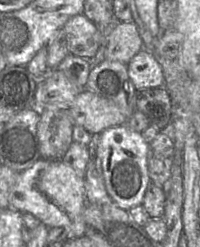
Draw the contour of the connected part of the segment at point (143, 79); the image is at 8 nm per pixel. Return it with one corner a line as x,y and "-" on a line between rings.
145,48
133,56
127,67
128,76
136,90
164,87
162,67
154,55

